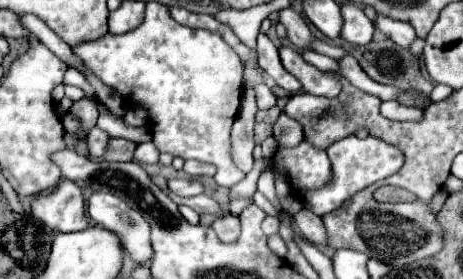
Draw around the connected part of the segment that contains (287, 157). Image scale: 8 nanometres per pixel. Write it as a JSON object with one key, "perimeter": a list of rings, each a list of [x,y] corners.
{"perimeter":[[[301,140],[293,148],[277,150],[271,158],[273,166],[287,172],[293,192],[301,198],[309,190],[319,190],[331,182],[331,162],[325,150],[315,148],[311,142]]]}

